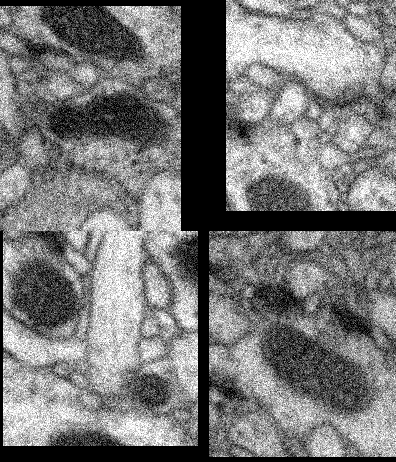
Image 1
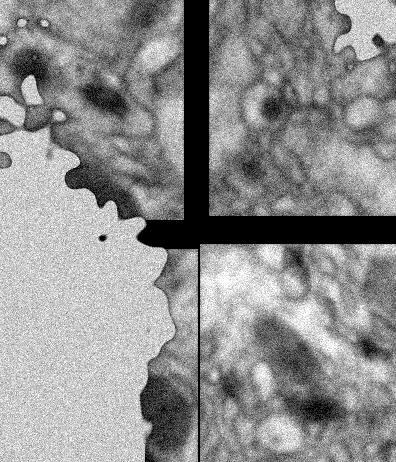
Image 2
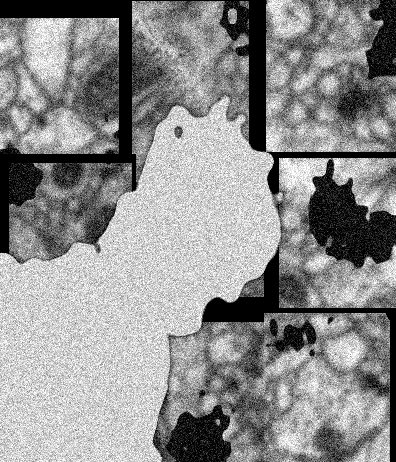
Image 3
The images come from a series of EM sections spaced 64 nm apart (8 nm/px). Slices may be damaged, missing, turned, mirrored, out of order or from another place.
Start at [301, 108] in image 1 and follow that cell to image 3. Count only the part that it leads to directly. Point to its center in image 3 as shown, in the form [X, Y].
[347, 352]

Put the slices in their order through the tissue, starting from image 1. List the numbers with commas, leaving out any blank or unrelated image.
1, 2, 3

